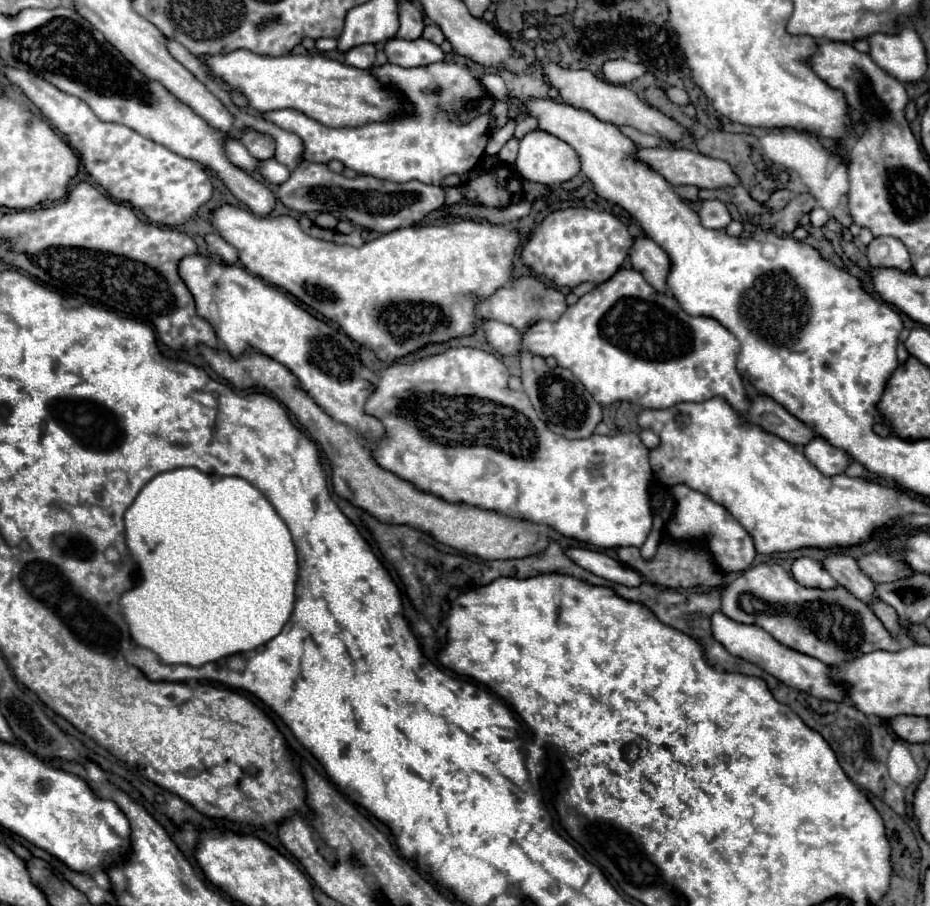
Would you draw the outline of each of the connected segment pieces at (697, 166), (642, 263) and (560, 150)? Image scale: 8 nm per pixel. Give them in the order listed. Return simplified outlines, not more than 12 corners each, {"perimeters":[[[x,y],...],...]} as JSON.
{"perimeters":[[[641,148],[637,158],[671,186],[733,188],[717,158],[685,148]],[[651,238],[633,242],[629,256],[657,292],[667,290],[671,260]],[[529,132],[519,142],[517,172],[561,186],[579,172],[577,152],[563,140]]]}

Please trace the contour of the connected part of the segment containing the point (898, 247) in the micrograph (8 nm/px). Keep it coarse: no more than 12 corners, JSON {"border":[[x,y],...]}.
{"border":[[891,236],[867,246],[877,268],[911,270],[907,248]]}

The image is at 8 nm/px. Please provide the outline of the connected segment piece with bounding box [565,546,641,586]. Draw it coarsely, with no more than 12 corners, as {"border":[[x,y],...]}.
{"border":[[565,548],[575,564],[605,580],[639,586],[641,576],[605,552]]}

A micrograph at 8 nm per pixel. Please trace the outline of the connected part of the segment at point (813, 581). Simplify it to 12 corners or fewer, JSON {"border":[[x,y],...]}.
{"border":[[797,558],[791,568],[801,586],[833,588],[837,582],[813,558]]}

